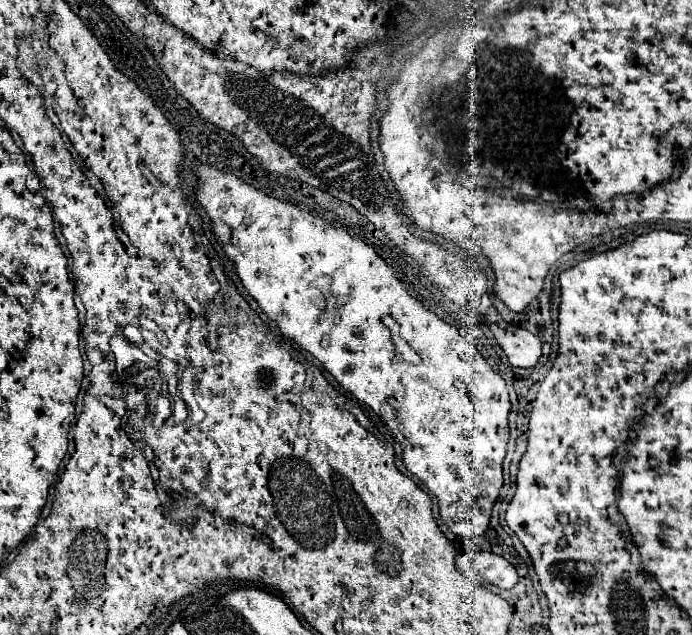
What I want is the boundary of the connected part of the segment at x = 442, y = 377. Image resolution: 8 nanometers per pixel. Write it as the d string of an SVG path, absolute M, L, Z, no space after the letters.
M198 165L196 169L198 175L198 191L196 191L196 199L200 201L200 205L206 209L213 224L214 233L217 240L224 245L226 255L234 261L236 271L244 283L244 287L248 289L248 293L258 301L258 305L262 307L262 311L274 319L280 327L280 331L294 339L302 349L306 349L308 353L312 353L316 359L322 359L322 365L334 375L334 379L344 385L344 389L348 389L358 401L364 401L366 405L372 407L374 412L382 419L388 429L392 431L394 439L400 441L400 445L404 447L402 459L406 469L416 475L438 499L440 503L440 517L442 521L448 525L448 529L454 535L460 537L476 537L476 535L484 535L488 531L490 525L490 511L492 505L498 497L498 491L502 487L502 461L506 455L506 445L508 445L508 413L510 413L510 399L508 399L508 389L504 379L492 371L492 367L486 363L486 359L480 355L480 351L476 349L476 345L468 343L456 327L452 327L450 323L446 323L444 319L440 319L438 315L434 315L430 309L424 307L424 303L416 297L412 297L406 291L406 283L400 281L396 277L396 271L382 259L378 257L378 253L373 247L366 245L362 240L351 237L342 229L330 229L328 225L320 223L318 217L312 217L310 213L292 207L284 201L278 201L274 197L264 195L262 191L254 189L252 185L240 181L238 177L230 175L230 173L222 173L210 165Z

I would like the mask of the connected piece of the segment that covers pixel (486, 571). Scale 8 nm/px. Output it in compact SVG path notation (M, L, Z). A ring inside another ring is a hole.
M478 551L474 557L474 569L478 577L494 587L500 589L512 589L518 581L518 573L510 561L506 561L500 555L488 553L488 551Z

